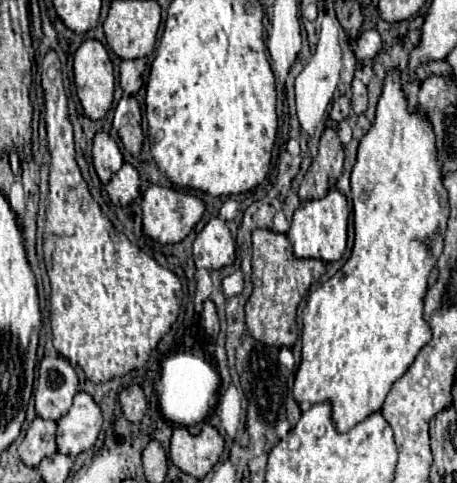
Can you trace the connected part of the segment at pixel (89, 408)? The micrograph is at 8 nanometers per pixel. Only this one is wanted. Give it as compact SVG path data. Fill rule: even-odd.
M78 392L74 404L64 418L58 420L56 444L58 452L70 458L90 450L96 444L98 432L102 428L102 412L90 394Z

